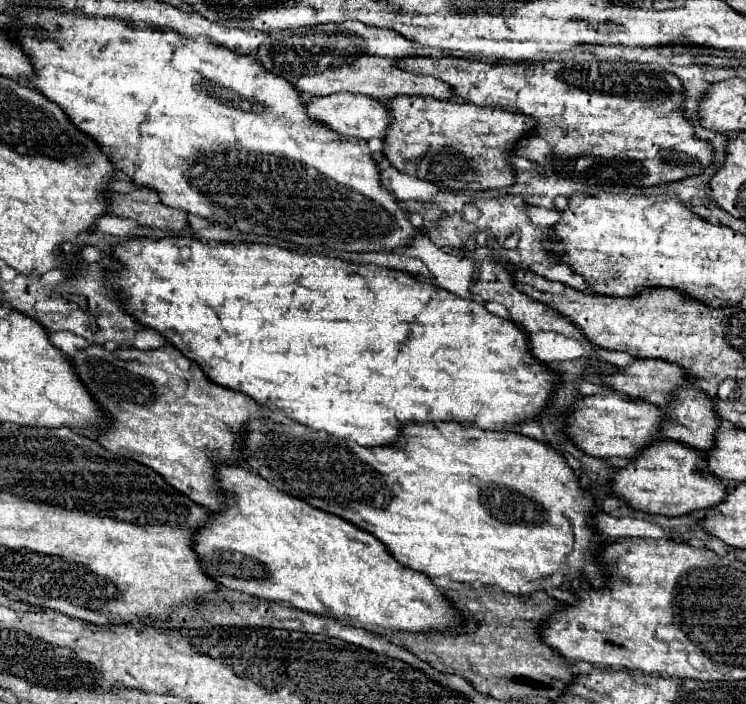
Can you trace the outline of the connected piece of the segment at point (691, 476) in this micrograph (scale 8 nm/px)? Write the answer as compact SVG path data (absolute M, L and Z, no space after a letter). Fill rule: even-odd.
M658 440L640 450L640 454L630 460L628 466L616 470L610 482L610 492L622 498L632 510L662 516L682 516L722 502L726 486L706 470L700 450L682 446L674 440Z

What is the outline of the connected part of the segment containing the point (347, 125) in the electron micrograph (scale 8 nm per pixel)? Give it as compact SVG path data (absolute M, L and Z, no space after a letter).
M338 92L338 94L328 94L328 96L316 96L306 100L306 114L310 120L324 124L326 128L344 134L344 136L354 136L362 140L370 138L384 138L386 126L390 124L390 112L384 110L384 104L366 98L362 94L350 94L350 92Z

